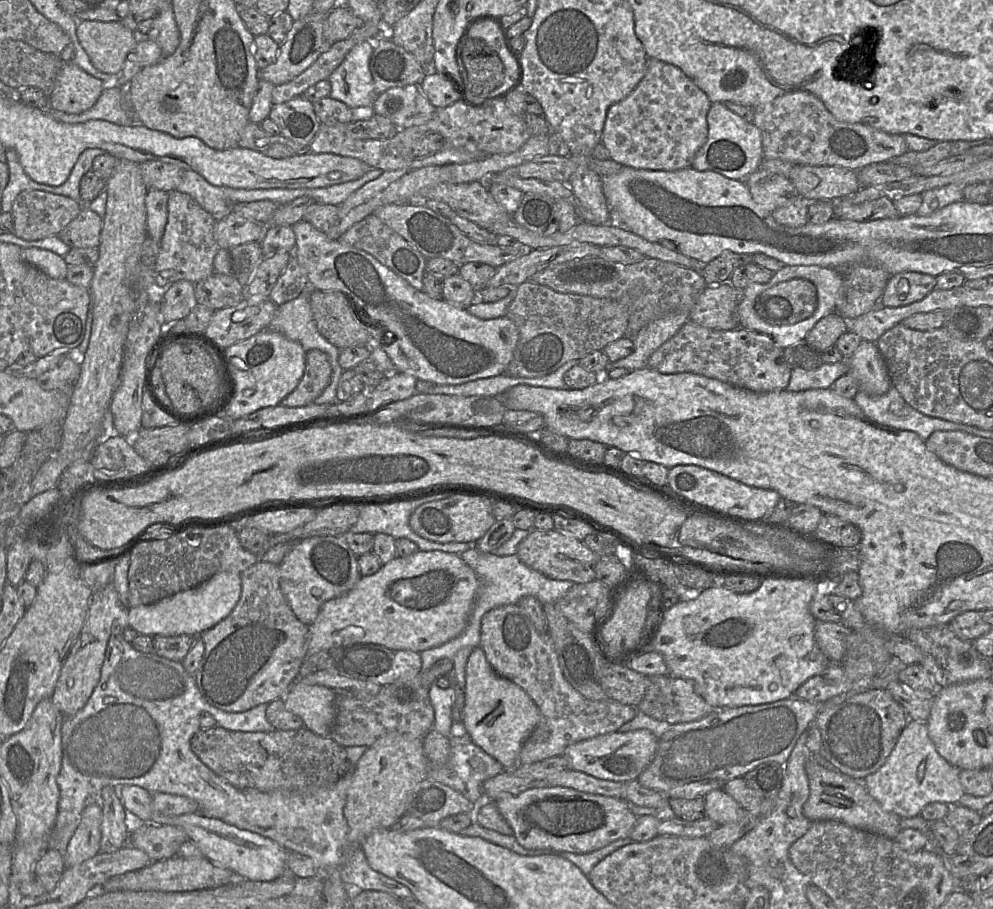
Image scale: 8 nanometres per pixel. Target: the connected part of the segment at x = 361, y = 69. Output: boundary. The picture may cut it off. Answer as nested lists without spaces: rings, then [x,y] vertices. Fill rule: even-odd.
[[[373,42],[357,44],[328,78],[330,97],[356,111],[357,117],[375,115],[373,103],[381,94],[377,93],[369,68],[372,52]]]

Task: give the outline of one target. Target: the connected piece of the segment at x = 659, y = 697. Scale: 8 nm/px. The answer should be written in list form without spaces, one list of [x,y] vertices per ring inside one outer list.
[[[669,675],[648,676],[650,684],[636,707],[653,719],[671,724],[691,722],[715,711],[696,692],[692,680]]]

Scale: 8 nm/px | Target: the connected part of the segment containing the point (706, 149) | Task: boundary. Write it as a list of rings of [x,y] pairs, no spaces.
[[[712,103],[707,114],[708,135],[696,153],[691,168],[714,171],[733,180],[744,181],[763,160],[762,135],[754,123],[729,110],[723,103]]]

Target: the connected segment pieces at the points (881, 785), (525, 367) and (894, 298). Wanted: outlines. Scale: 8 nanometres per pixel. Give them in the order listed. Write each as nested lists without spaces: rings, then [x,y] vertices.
[[[910,720],[885,763],[865,778],[865,786],[885,810],[901,818],[916,817],[932,802],[943,802],[949,807],[959,804],[965,794],[959,770],[939,754],[930,739],[926,721]]]
[[[527,280],[516,287],[516,296],[505,316],[517,326],[519,339],[503,374],[537,378],[553,373],[568,361],[603,350],[610,342],[623,337],[629,311],[627,306],[615,300],[560,293]]]
[[[919,272],[891,275],[878,307],[902,307],[917,302],[935,290],[936,278]]]

